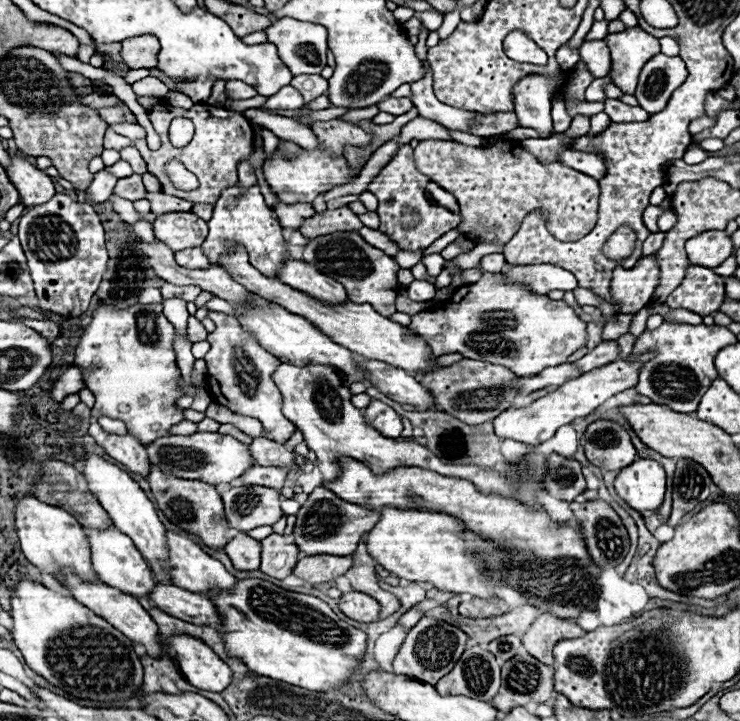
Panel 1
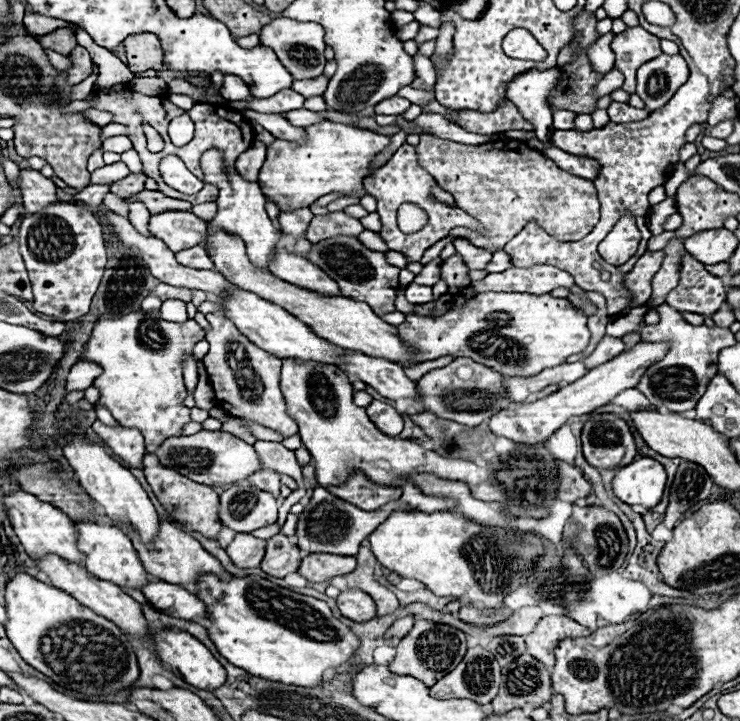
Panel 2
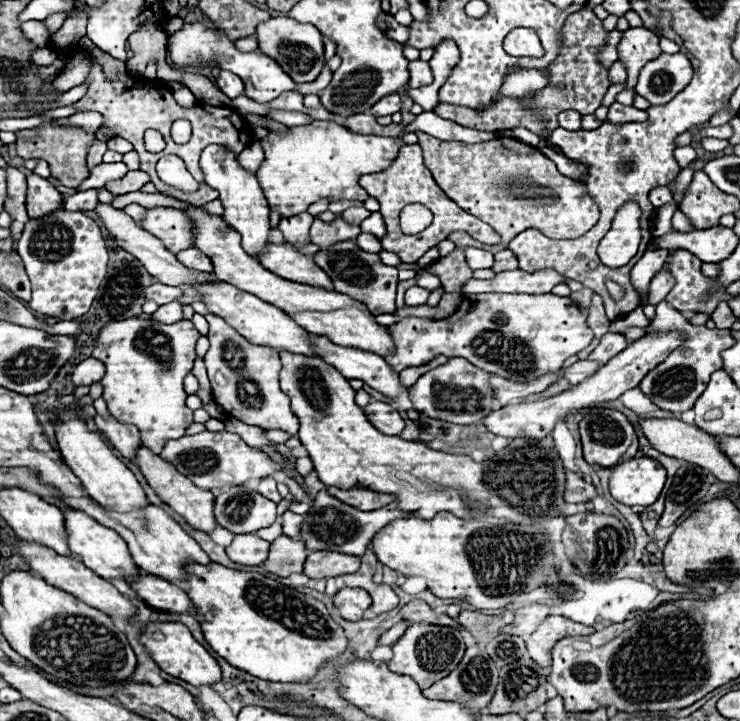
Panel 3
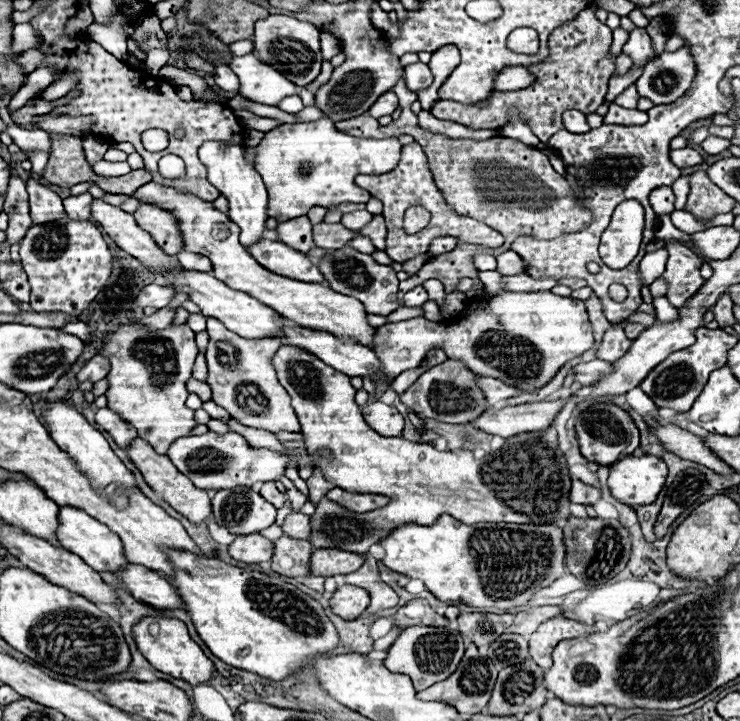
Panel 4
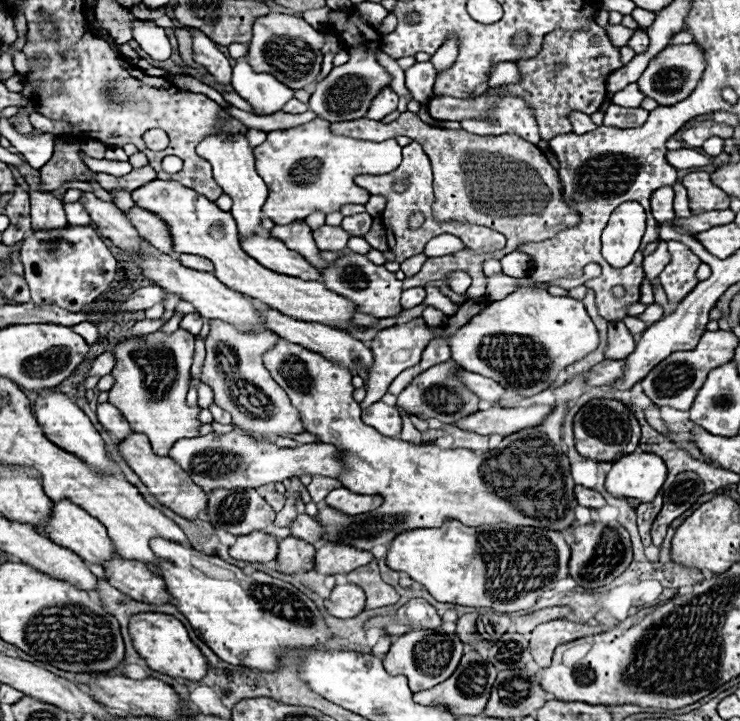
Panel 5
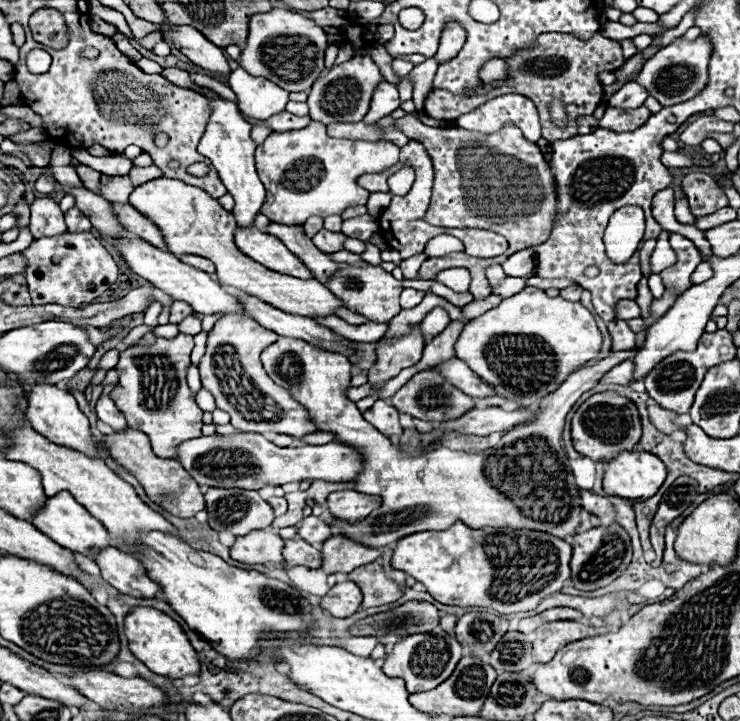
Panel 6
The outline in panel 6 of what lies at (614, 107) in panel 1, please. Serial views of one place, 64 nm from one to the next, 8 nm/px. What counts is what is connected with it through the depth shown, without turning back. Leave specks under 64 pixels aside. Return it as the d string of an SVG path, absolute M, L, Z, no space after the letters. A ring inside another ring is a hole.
M606 108L604 118L600 120L600 126L606 126L608 130L636 130L650 118L648 108L636 108L636 110L620 110L620 108Z

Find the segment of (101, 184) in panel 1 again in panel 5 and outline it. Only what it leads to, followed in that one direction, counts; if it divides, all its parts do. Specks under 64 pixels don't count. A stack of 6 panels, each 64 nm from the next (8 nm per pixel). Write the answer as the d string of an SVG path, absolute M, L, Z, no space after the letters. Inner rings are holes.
M80 200L66 204L66 216L68 216L68 224L72 224L72 226L88 226L90 224L90 216Z

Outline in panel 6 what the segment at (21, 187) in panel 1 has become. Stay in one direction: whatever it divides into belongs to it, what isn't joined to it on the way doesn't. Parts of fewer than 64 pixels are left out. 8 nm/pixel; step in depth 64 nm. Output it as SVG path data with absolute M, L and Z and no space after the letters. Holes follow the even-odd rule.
M34 198L30 204L32 218L30 218L30 232L34 238L42 238L46 234L64 234L66 232L66 222L64 222L64 212L60 210L60 204L54 202L52 198Z

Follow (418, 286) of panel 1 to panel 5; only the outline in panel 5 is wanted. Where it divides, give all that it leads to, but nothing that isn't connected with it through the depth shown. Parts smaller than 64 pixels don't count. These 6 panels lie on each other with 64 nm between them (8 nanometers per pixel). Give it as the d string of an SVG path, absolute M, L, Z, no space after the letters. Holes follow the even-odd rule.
M410 288L410 290L404 290L404 292L402 292L402 308L404 308L404 310L410 310L410 308L422 304L424 298L426 298L424 288Z

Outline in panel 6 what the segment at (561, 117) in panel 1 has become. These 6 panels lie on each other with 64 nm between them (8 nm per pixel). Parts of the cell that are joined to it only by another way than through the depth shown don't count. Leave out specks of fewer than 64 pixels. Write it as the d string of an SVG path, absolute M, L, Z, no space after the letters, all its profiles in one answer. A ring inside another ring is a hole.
M578 116L576 124L578 124L578 134L586 134L598 128L598 120L594 116Z

